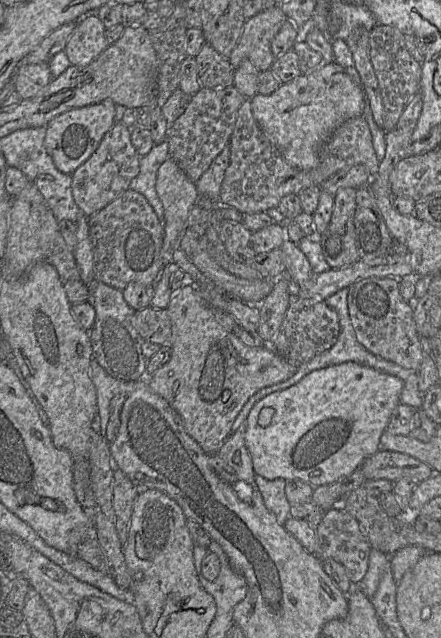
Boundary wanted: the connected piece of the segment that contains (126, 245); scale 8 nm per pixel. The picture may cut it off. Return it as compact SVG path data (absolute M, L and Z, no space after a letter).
M128 189L105 208L88 217L95 281L119 290L124 290L133 282L153 287L163 269L163 226L148 200L141 193Z

